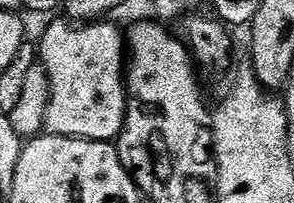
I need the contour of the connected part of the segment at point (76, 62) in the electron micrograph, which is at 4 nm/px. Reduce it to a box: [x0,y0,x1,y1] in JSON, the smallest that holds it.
[43,19,127,143]

